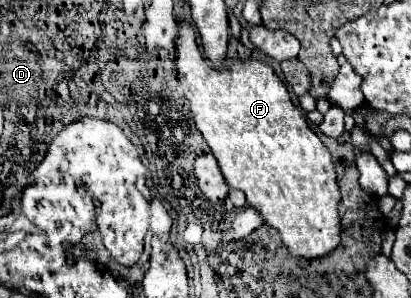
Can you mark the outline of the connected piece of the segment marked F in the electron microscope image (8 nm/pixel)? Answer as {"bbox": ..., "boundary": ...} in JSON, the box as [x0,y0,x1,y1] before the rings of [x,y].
{"bbox":[176,23,340,259],"boundary":[[[180,23],[176,69],[184,95],[190,101],[194,123],[212,149],[228,187],[246,193],[248,205],[262,215],[266,225],[278,229],[286,249],[294,253],[294,257],[322,259],[326,253],[332,253],[340,243],[340,189],[332,157],[320,137],[310,129],[304,115],[294,107],[286,85],[276,73],[262,61],[232,61],[226,71],[216,71],[200,53],[196,33],[188,23]]]}

